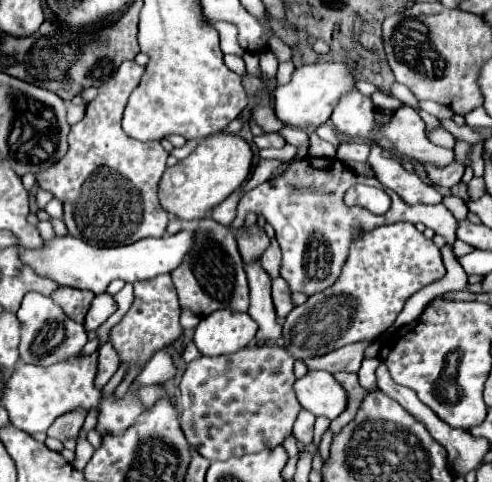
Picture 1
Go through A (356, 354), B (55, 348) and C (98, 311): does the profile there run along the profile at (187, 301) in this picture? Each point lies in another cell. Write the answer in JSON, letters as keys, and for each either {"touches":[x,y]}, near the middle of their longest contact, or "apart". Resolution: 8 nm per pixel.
{"A":"apart","B":"apart","C":"apart"}

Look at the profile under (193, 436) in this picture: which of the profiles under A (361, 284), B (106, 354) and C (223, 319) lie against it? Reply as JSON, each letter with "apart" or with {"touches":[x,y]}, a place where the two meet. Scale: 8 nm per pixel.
{"A":{"touches":[289,353]},"B":"apart","C":{"touches":[224,354]}}

